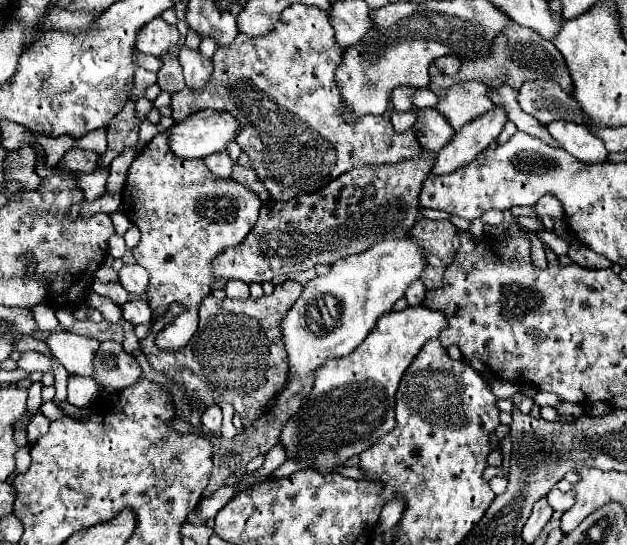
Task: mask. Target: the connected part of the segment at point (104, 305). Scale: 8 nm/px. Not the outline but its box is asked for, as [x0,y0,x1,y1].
[87,290,121,322]

